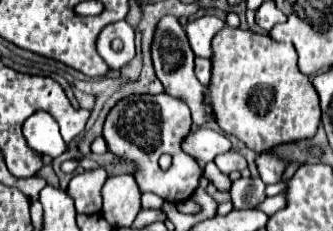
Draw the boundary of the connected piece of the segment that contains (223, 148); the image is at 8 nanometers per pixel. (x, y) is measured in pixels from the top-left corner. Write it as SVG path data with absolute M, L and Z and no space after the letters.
M199 128L195 134L189 134L181 148L195 156L199 162L211 162L217 154L229 152L231 150L231 142L225 134L211 130L211 128Z

